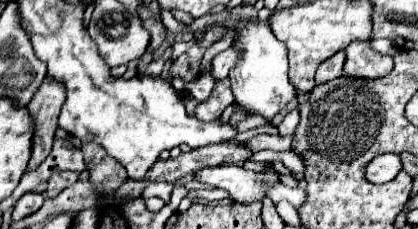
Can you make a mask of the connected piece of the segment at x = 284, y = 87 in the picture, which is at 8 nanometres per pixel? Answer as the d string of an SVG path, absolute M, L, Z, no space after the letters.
M248 24L248 28L240 30L240 40L234 44L242 48L240 60L236 68L230 72L232 92L236 104L244 106L248 112L262 114L272 120L276 112L280 112L294 96L294 86L288 80L288 48L282 44L270 28Z

